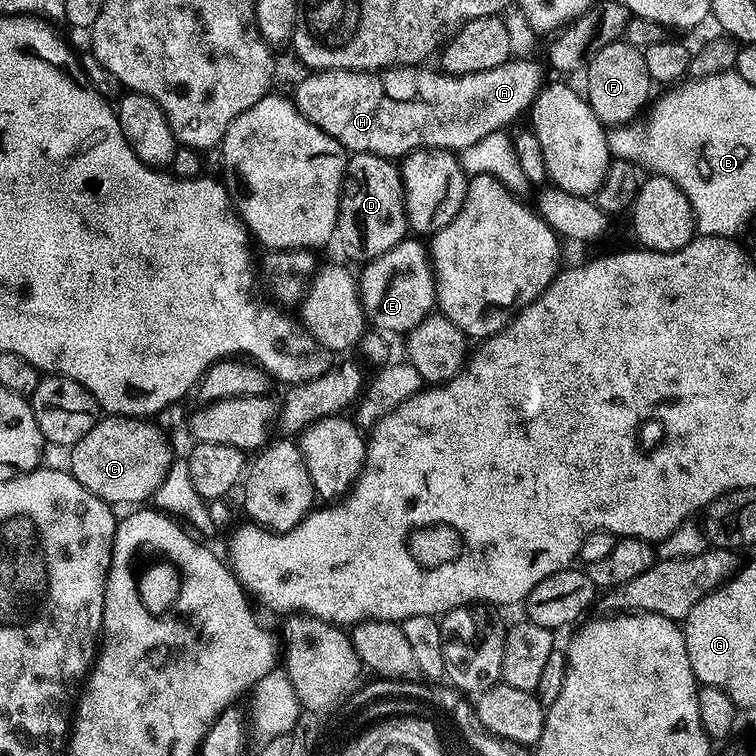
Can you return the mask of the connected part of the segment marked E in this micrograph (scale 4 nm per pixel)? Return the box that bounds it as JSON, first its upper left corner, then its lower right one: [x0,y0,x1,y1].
[358,238,436,334]

